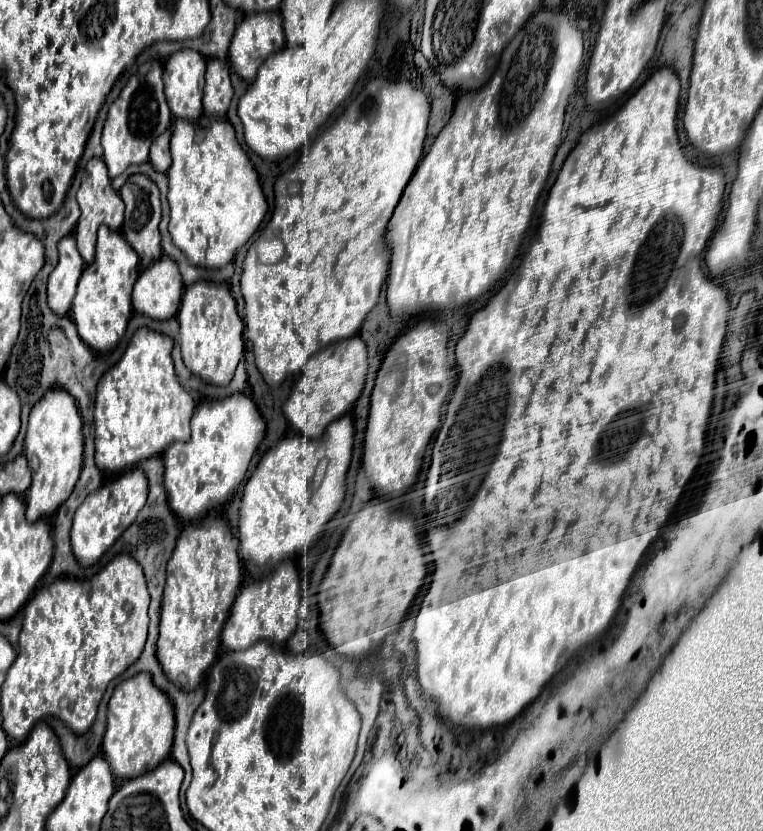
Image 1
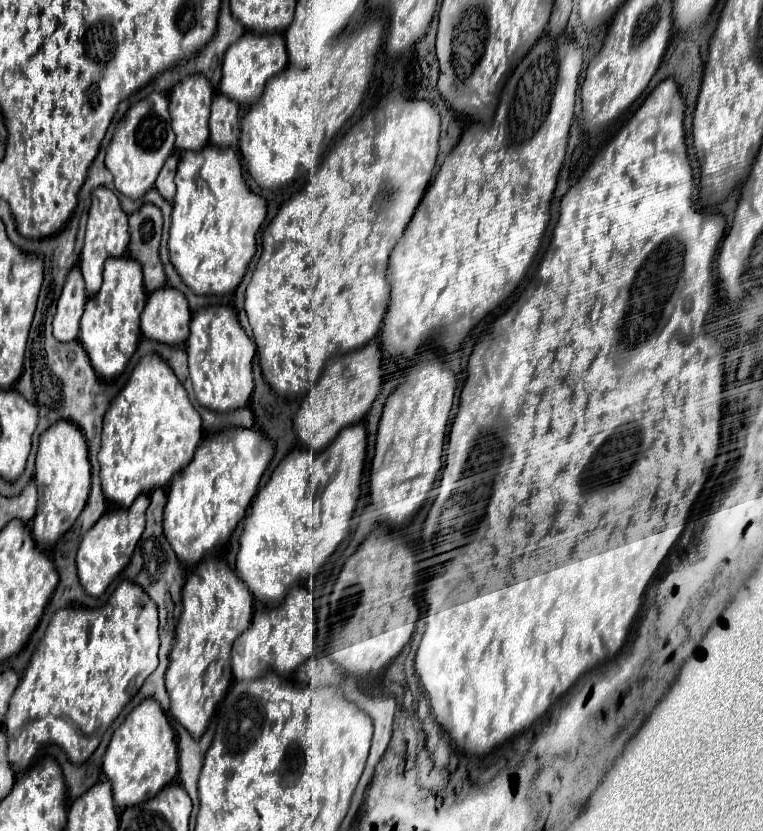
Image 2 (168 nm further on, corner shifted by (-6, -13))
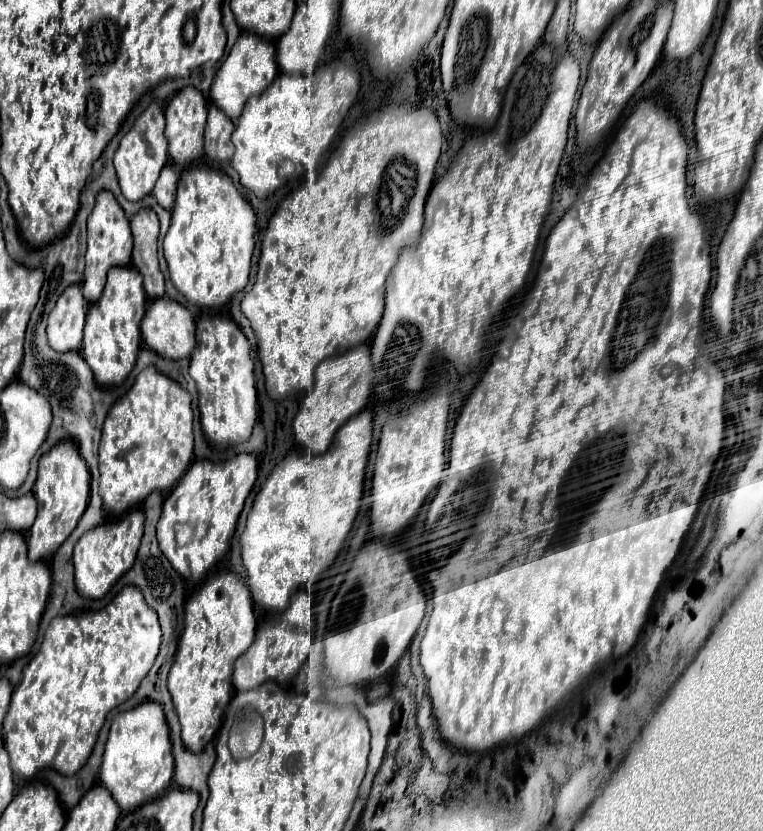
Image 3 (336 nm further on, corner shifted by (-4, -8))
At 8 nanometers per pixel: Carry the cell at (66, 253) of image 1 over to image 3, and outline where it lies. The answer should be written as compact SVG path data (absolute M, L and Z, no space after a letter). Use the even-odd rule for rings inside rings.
M71 285L63 291L63 295L59 297L57 305L49 315L47 325L49 345L55 351L79 351L87 309L89 303L83 297L81 285Z

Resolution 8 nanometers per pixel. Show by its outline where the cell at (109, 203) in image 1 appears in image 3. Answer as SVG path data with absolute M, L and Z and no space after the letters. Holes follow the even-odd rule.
M101 191L97 195L95 209L87 223L87 253L85 253L85 279L83 279L83 295L89 303L95 303L105 287L105 277L111 267L127 267L131 263L131 247L133 235L129 227L129 219L123 209L115 201L109 191Z

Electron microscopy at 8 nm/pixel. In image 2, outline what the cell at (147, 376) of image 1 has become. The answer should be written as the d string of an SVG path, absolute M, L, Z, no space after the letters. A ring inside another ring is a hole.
M147 354L139 360L135 370L131 372L125 388L113 398L105 418L103 418L103 434L101 434L101 486L107 500L129 508L133 500L141 492L151 492L153 488L167 486L169 480L189 464L195 454L197 444L203 438L201 416L189 402L189 396L181 382L175 378L169 362L159 354Z

